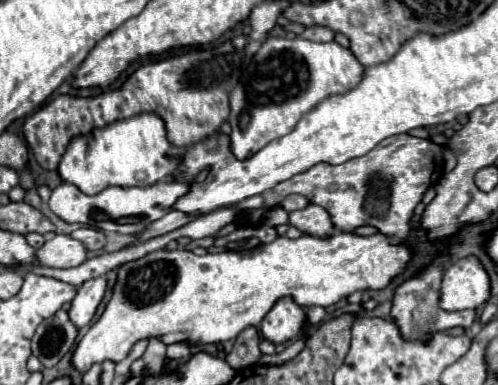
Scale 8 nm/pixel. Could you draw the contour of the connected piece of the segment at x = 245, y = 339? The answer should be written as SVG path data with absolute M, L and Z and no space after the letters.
M247 327L233 343L231 353L225 355L225 361L235 369L245 369L249 365L255 365L261 357L259 351L259 331L257 327Z

